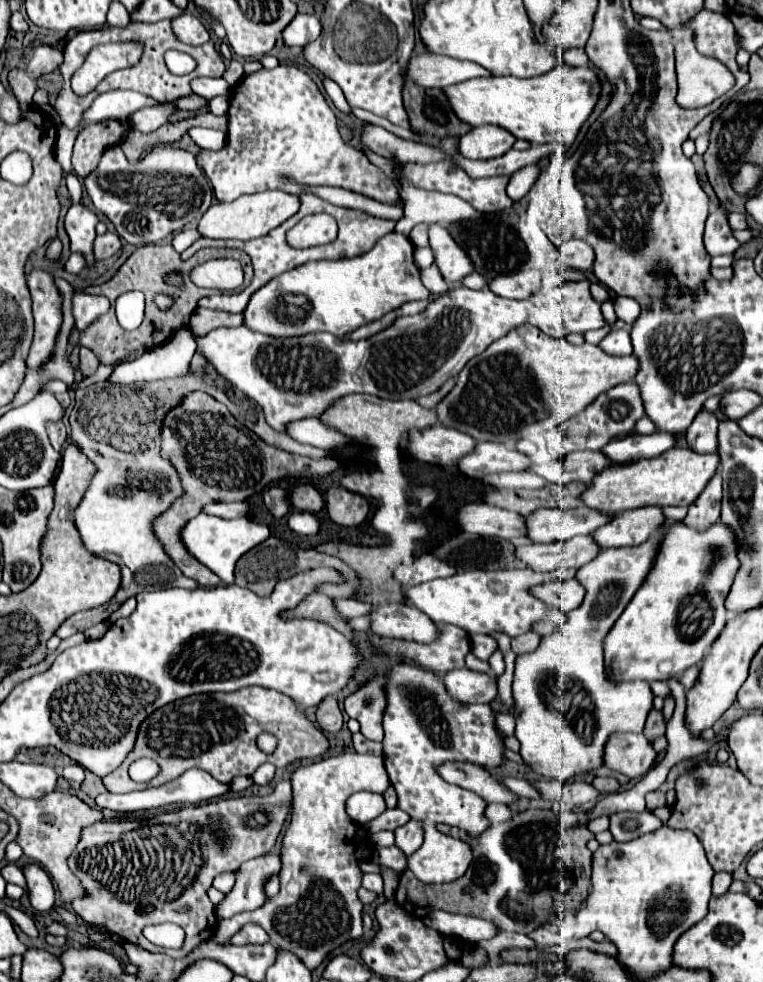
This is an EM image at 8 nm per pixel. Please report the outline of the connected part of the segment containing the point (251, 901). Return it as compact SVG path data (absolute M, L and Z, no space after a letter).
M269 854L269 856L261 856L245 862L237 870L237 880L233 890L225 894L225 898L215 906L217 918L225 920L239 912L259 908L267 900L263 892L263 882L269 876L279 874L279 870L281 870L281 860L277 854Z

